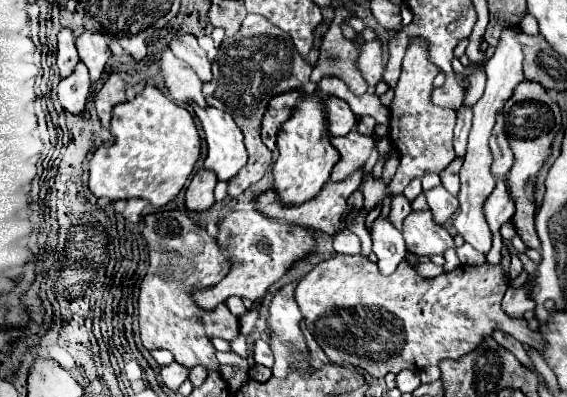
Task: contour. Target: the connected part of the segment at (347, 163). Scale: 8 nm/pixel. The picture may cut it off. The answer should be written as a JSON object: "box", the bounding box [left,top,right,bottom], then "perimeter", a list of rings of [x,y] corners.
{"box":[330,129,374,181],"perimeter":[[[356,129],[344,137],[330,137],[330,143],[340,153],[340,161],[332,169],[332,181],[346,181],[352,173],[362,169],[374,149],[374,139]]]}

